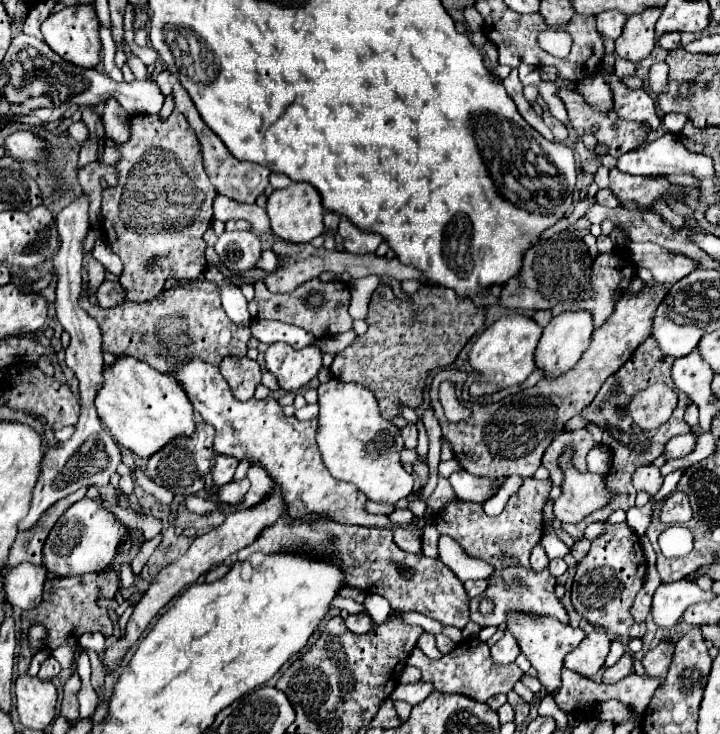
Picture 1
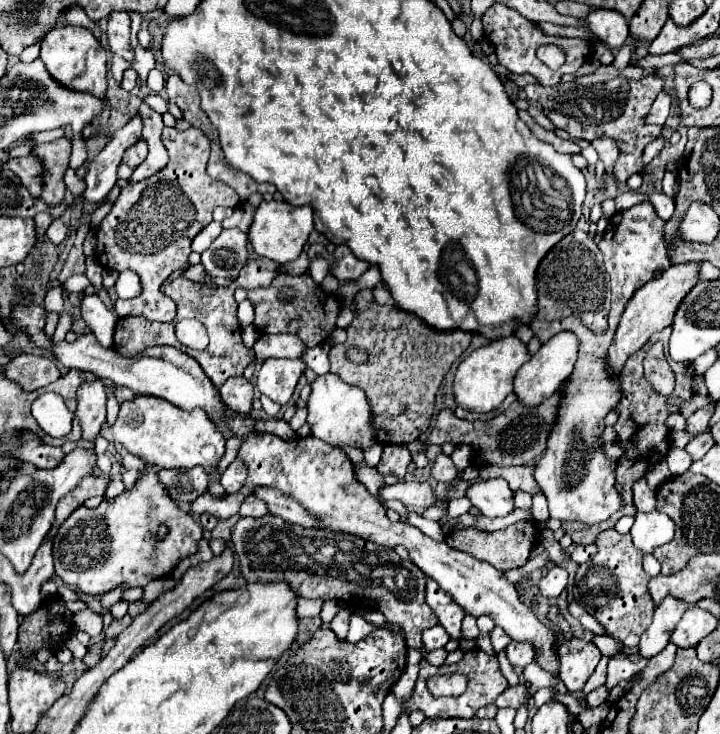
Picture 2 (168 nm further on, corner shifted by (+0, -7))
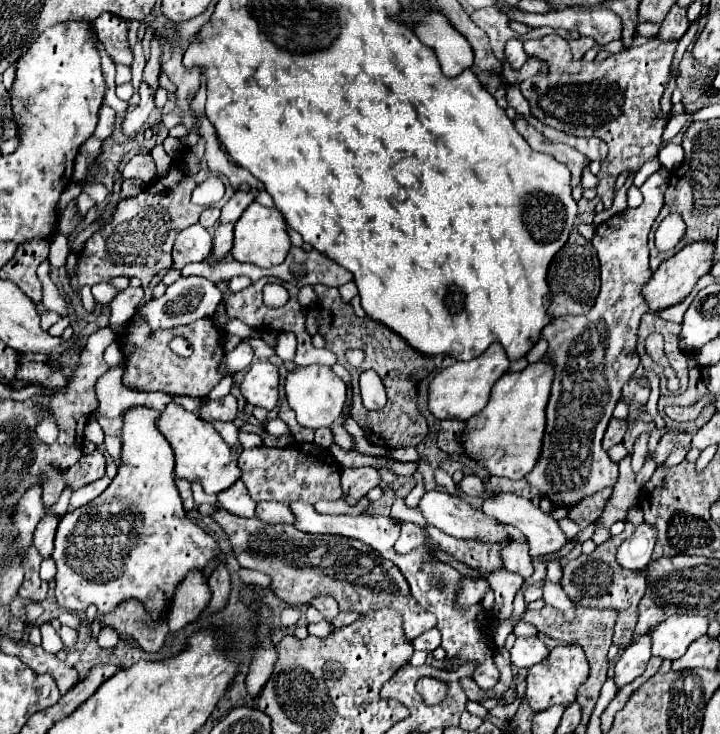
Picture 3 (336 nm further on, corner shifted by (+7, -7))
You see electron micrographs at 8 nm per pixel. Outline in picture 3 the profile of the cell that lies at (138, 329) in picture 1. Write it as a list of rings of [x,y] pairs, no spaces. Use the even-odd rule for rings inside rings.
[[[199,319],[197,323],[169,329],[169,331],[151,331],[145,323],[133,325],[129,333],[119,337],[119,345],[123,349],[127,369],[125,369],[125,385],[129,387],[145,387],[149,391],[163,391],[169,395],[187,395],[187,397],[207,397],[211,389],[221,381],[219,365],[223,361],[223,339],[225,335],[215,329],[209,319]],[[173,337],[185,337],[193,345],[193,355],[183,359],[169,349],[169,341]]]

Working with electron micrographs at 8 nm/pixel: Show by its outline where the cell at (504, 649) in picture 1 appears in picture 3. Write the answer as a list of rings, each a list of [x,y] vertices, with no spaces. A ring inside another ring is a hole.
[[[517,637],[515,645],[511,649],[511,663],[515,667],[529,669],[529,667],[541,663],[547,655],[549,655],[549,649],[537,637],[527,637],[527,639],[525,637]]]

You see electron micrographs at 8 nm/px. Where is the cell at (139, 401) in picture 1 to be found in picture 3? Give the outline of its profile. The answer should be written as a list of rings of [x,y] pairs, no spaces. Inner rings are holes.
[[[169,403],[167,409],[161,413],[157,427],[175,451],[175,475],[177,477],[187,479],[187,481],[197,481],[203,485],[205,493],[213,493],[213,495],[219,495],[221,491],[229,489],[241,477],[237,459],[231,455],[229,445],[215,431],[213,423],[199,419],[195,413],[189,413],[175,403]]]

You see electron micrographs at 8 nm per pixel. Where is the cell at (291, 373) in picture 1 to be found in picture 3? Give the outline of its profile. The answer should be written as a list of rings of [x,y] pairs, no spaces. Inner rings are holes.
[[[255,361],[249,371],[241,379],[241,395],[253,407],[263,407],[267,411],[275,409],[277,405],[277,385],[279,385],[279,371],[269,361]]]

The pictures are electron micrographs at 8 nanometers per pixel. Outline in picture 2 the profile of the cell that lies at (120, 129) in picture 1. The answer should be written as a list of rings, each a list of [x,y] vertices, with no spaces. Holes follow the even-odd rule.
[[[138,139],[132,147],[128,147],[128,151],[124,151],[124,163],[128,165],[128,167],[136,167],[136,165],[140,165],[144,159],[146,159],[146,155],[148,155],[148,145],[146,145],[146,139]]]

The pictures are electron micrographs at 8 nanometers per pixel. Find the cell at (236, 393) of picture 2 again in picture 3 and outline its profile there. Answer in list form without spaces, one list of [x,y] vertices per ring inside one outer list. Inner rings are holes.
[[[227,395],[217,401],[205,401],[199,407],[197,415],[207,421],[233,421],[237,417],[237,399],[233,395]]]

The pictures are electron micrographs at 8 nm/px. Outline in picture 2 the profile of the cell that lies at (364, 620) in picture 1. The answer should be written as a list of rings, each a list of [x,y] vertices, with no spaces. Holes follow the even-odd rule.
[[[340,609],[340,613],[332,619],[330,623],[330,629],[340,637],[340,639],[346,639],[348,635],[348,623],[350,623],[350,613],[346,609]]]

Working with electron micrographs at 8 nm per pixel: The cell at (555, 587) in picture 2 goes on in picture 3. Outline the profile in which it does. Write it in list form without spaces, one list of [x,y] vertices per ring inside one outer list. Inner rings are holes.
[[[541,581],[529,585],[529,587],[525,589],[525,593],[523,593],[523,597],[525,597],[525,605],[529,605],[531,601],[541,599],[541,593],[543,593],[543,583],[541,583]]]

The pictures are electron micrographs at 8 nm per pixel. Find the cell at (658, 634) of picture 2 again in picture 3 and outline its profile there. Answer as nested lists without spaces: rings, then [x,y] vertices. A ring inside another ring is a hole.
[[[651,633],[639,637],[639,641],[629,645],[617,659],[615,675],[613,675],[617,689],[629,685],[635,677],[639,677],[645,671],[647,661],[651,659],[651,637],[649,635]]]

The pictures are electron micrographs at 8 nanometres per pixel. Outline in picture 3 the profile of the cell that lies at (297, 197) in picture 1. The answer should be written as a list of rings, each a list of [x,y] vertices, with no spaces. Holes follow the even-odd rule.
[[[253,201],[247,211],[239,217],[235,223],[235,239],[233,239],[233,249],[231,255],[239,263],[253,263],[257,267],[273,267],[281,265],[283,259],[287,257],[287,251],[291,247],[289,235],[287,235],[287,223],[283,215],[275,207],[263,207],[257,201]]]

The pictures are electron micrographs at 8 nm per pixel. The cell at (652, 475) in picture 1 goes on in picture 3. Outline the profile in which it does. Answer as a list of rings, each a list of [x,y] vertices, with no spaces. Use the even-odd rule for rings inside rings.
[[[689,445],[689,447],[675,447],[663,465],[665,465],[665,467],[673,467],[673,465],[679,465],[679,463],[685,459],[685,455],[689,453],[689,449],[691,449],[691,445]]]

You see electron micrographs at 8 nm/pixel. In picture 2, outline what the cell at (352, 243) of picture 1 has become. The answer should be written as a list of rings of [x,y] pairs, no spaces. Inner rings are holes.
[[[336,245],[334,259],[336,259],[336,265],[330,267],[330,273],[336,279],[358,279],[368,269],[368,263],[364,263],[362,259],[356,259],[350,247],[344,247],[344,245]]]

